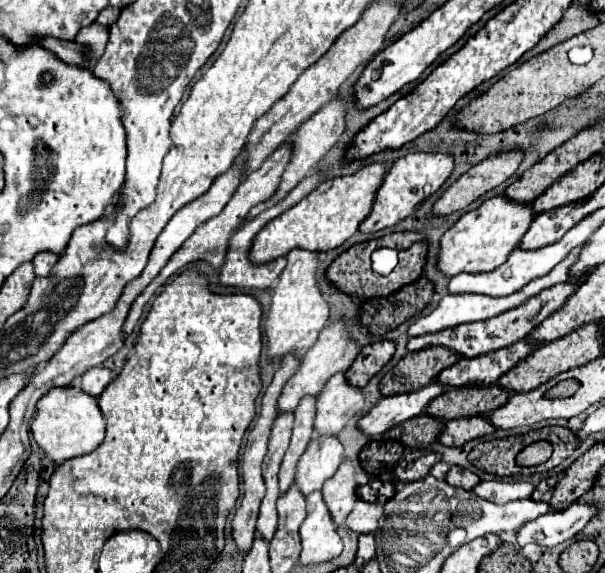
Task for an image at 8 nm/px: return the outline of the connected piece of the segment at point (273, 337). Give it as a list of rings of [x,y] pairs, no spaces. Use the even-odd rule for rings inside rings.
[[[292,250],[288,254],[288,264],[282,270],[278,284],[274,286],[272,294],[272,308],[266,320],[266,338],[268,338],[268,356],[280,360],[284,354],[294,352],[298,356],[306,354],[316,340],[320,330],[328,322],[328,304],[322,298],[318,288],[316,270],[320,266],[320,252],[310,250]]]

